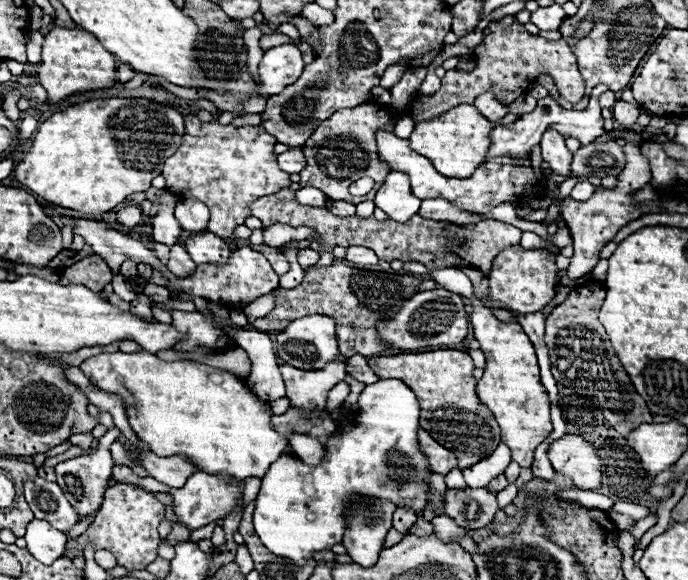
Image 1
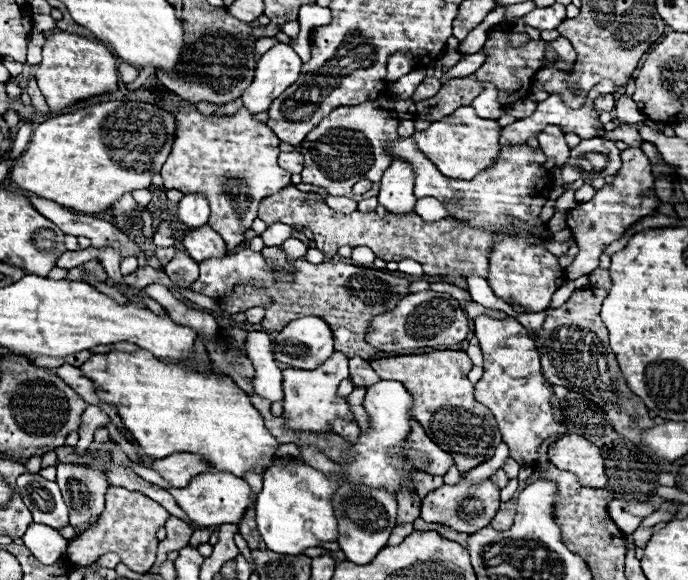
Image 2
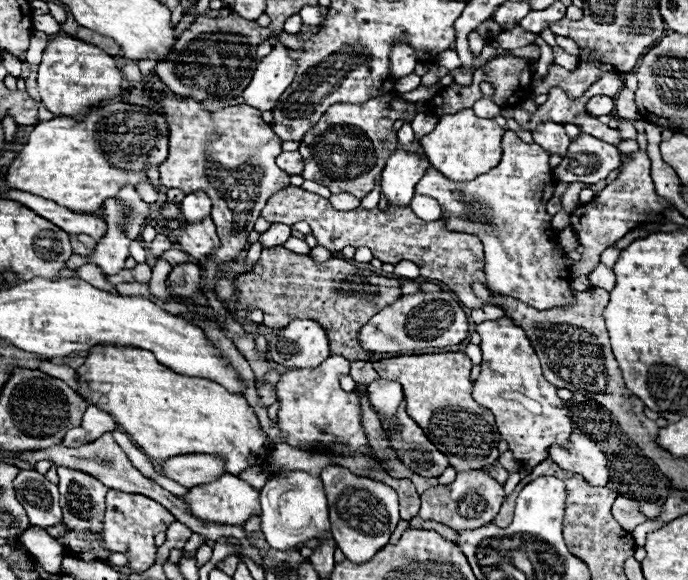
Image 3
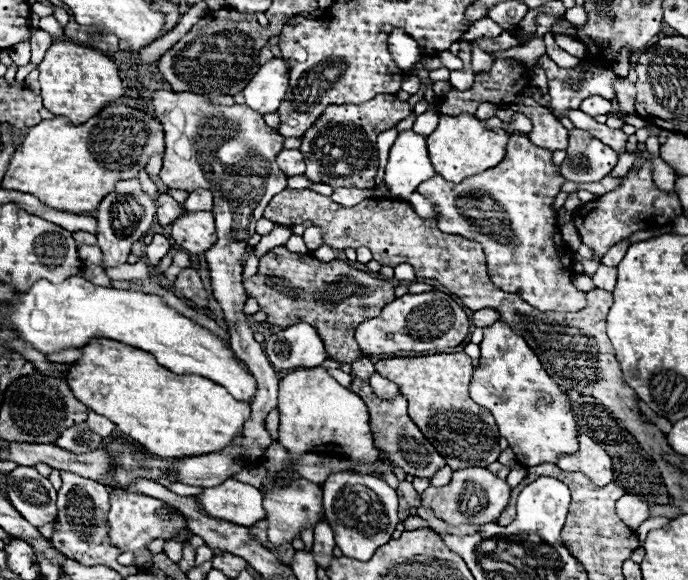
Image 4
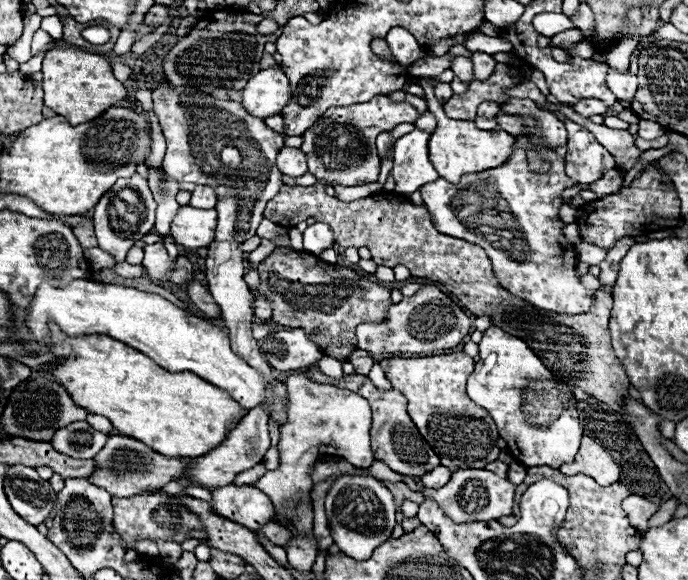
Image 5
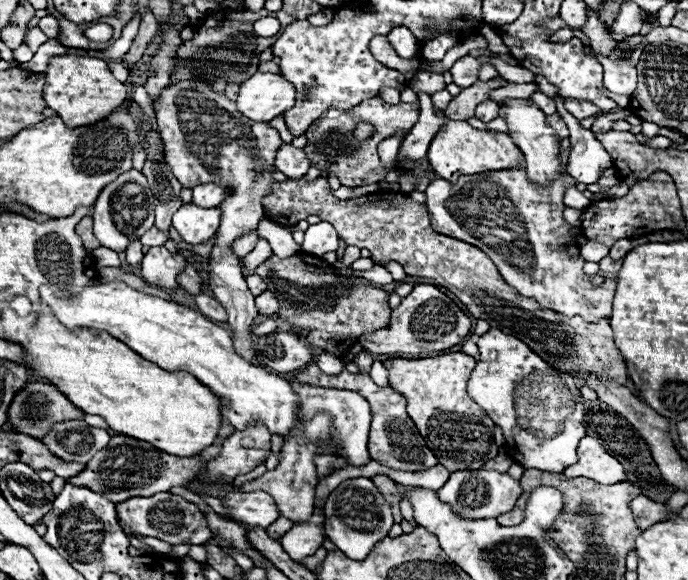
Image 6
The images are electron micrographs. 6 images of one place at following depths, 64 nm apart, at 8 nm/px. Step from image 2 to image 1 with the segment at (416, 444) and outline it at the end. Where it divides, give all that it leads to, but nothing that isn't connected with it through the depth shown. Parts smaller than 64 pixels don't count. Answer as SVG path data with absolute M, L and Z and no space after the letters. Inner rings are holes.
M426 430L420 432L420 444L422 444L422 450L426 452L426 456L430 456L430 466L434 468L436 474L446 474L450 472L450 468L458 468L458 458L454 456L452 450L440 446Z

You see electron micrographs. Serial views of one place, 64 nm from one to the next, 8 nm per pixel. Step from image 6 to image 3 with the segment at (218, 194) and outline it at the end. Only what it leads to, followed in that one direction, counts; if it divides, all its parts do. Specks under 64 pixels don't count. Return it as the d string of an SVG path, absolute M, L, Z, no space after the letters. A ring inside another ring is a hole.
M206 192L186 194L186 198L184 198L182 204L180 204L182 218L184 218L186 222L200 222L200 220L208 218L208 216L210 216L210 208L212 208L212 202L210 202L210 198L206 196Z

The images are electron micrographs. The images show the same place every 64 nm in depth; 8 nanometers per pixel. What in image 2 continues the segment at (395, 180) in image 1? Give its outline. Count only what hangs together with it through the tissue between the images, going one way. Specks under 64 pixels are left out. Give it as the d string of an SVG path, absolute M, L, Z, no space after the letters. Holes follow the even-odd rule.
M392 162L390 168L386 170L386 174L382 176L378 204L396 216L414 212L416 196L412 192L412 184L414 184L414 172L412 172L410 164Z

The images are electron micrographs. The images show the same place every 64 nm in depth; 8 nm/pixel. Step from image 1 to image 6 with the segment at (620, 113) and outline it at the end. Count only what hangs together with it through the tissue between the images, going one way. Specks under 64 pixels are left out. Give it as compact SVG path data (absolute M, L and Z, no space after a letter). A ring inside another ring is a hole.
M596 55L596 58L603 66L605 88L614 94L630 98L636 88L636 68L630 64L630 56L626 56L622 61L612 61L601 55Z

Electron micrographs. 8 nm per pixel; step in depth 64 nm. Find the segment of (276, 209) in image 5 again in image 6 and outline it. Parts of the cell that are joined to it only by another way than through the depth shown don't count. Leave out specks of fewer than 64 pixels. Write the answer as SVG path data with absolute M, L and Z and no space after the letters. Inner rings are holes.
M318 176L312 182L300 178L276 182L272 194L264 200L264 210L268 220L282 226L294 226L308 216L318 216L320 220L330 222L336 228L338 238L348 246L368 248L374 262L398 262L410 276L436 280L454 296L458 296L474 318L490 320L492 328L498 328L526 342L546 364L556 368L560 374L570 374L580 380L610 380L620 386L628 382L626 366L614 346L608 320L602 318L600 322L586 322L580 316L568 318L518 296L518 292L514 292L500 278L494 262L480 248L434 232L430 226L428 208L402 192L382 190L355 199L338 200L328 188L328 180L324 176Z

